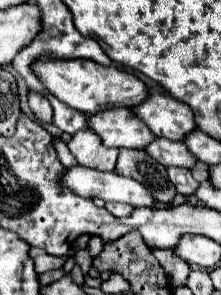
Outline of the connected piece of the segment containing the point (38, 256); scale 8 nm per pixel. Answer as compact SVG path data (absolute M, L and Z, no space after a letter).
M31 248L31 250L29 250L29 256L35 260L37 274L43 274L43 272L49 272L49 270L63 268L65 262L73 256L73 250L71 250L69 256L65 256L65 258L55 258L55 256L49 256L47 252L43 252L41 248Z

